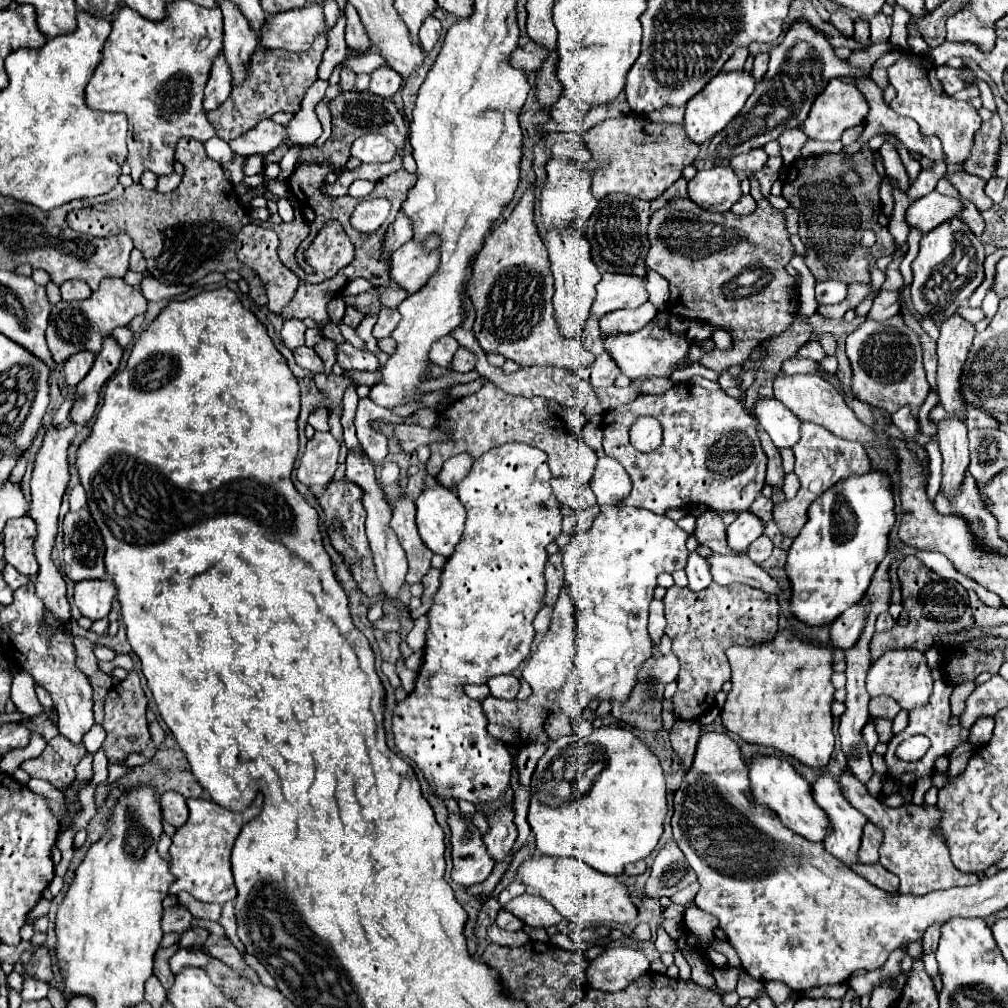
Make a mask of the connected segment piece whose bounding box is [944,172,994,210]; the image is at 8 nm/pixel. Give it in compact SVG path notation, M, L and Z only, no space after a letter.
M954 172L954 174L944 174L956 188L958 192L968 198L978 210L988 210L994 202L990 198L986 198L984 194L984 186L986 186L986 180L978 178L978 176L972 176L972 174L966 174L966 172Z

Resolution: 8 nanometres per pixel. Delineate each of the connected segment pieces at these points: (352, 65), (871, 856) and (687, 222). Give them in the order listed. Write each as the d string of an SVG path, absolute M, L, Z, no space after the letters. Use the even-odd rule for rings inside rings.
M377 51L372 52L372 54L366 54L366 56L360 56L360 58L346 58L342 62L342 66L354 70L356 74L366 73L371 74L374 68L378 66L384 66L386 62L380 58L380 54Z
M866 822L864 832L862 832L862 844L858 850L858 862L862 864L878 862L878 850L882 846L882 838L884 834L872 822Z
M748 176L750 194L758 204L750 216L740 218L732 212L710 214L690 200L672 198L650 216L648 224L650 250L646 266L670 282L668 308L672 312L682 310L690 320L732 328L732 348L722 350L722 358L700 360L704 368L716 374L724 374L730 366L742 364L750 356L750 344L756 348L762 340L786 330L792 320L792 310L796 310L796 304L790 300L792 292L788 292L796 284L796 278L784 270L794 254L788 240L790 234L784 226L784 214L768 204L754 176Z

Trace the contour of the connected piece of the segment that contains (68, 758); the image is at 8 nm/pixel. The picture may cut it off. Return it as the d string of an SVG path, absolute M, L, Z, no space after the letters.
M56 736L48 740L44 752L38 758L26 760L20 768L34 778L48 780L58 790L64 790L74 780L74 766L86 754L84 744L74 746L68 738Z

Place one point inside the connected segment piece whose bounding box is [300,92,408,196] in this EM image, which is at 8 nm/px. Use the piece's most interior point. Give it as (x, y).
(353, 114)

